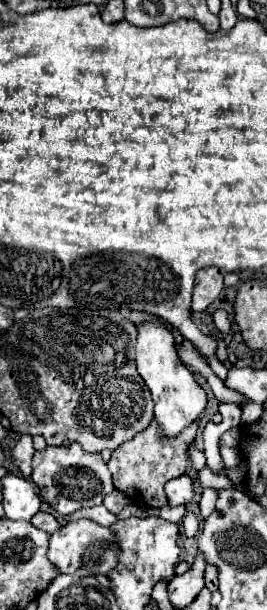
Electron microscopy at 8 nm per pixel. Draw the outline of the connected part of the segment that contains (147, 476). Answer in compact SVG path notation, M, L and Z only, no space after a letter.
M156 420L150 422L148 430L142 430L142 434L136 434L136 438L124 442L120 448L112 452L112 458L108 460L108 470L112 472L114 488L124 492L134 504L144 506L166 506L168 500L164 496L164 484L172 480L174 476L182 476L188 468L188 456L186 448L194 442L198 430L198 422L192 422L184 434L178 434L176 438L162 438L160 426L156 426Z

